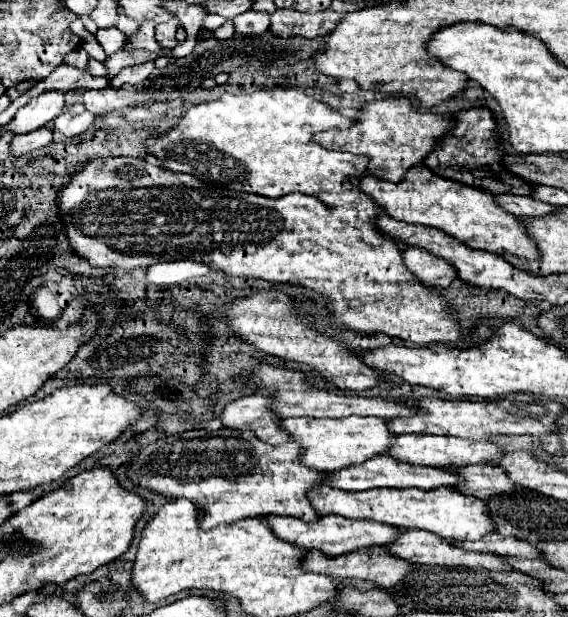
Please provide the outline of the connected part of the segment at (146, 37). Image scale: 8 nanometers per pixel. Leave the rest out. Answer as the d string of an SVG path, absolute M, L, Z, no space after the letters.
M152 20L145 21L145 24L141 24L139 32L135 36L129 36L129 44L125 48L145 48L145 50L151 50L151 52L159 52L161 46L155 44L155 27L156 23Z

